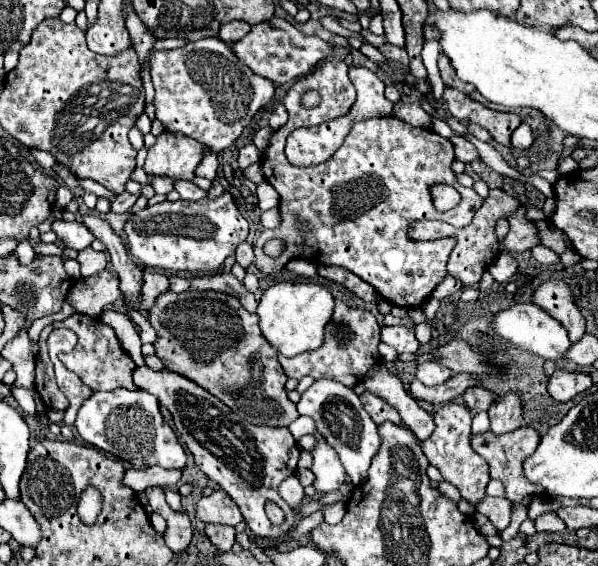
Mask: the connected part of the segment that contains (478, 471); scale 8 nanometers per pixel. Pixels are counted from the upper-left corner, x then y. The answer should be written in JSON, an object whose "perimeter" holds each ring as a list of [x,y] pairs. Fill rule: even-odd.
{"perimeter":[[[445,403],[435,413],[435,431],[427,441],[423,441],[423,451],[429,463],[441,471],[445,481],[453,483],[463,499],[469,501],[471,505],[477,505],[485,499],[485,487],[489,483],[489,467],[481,455],[473,453],[471,421],[473,413],[469,407],[465,407],[463,403]]]}

